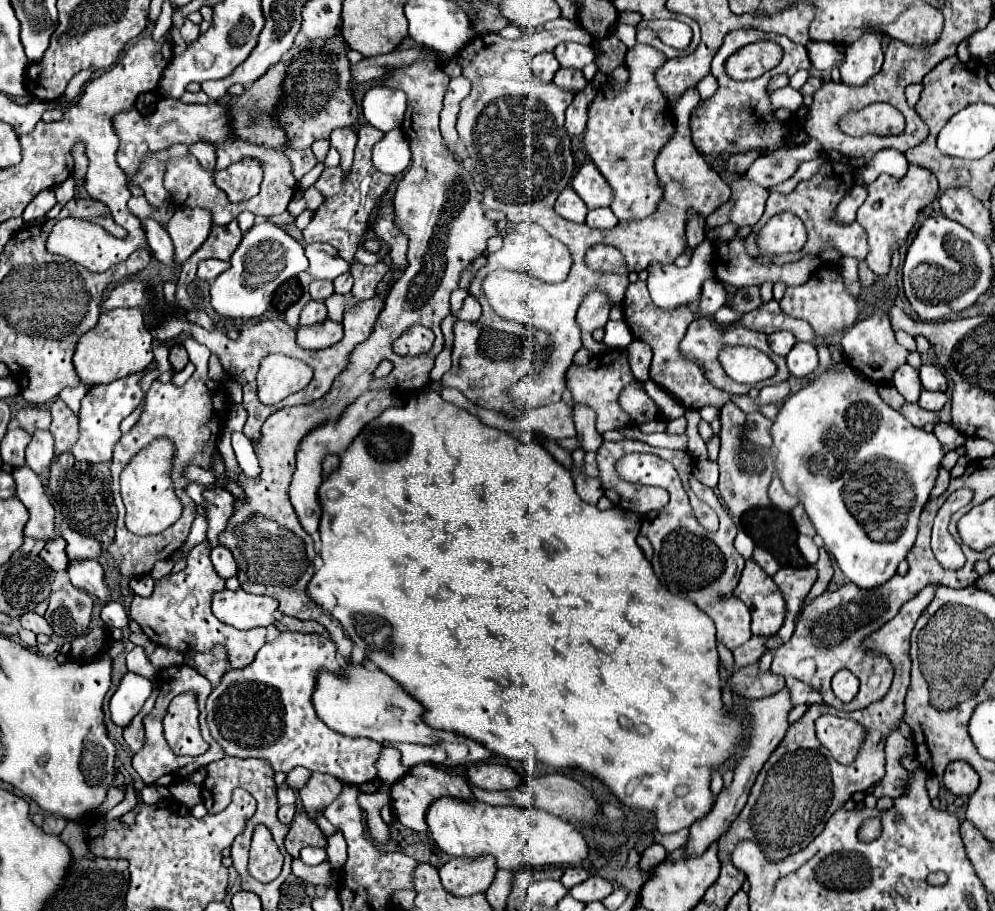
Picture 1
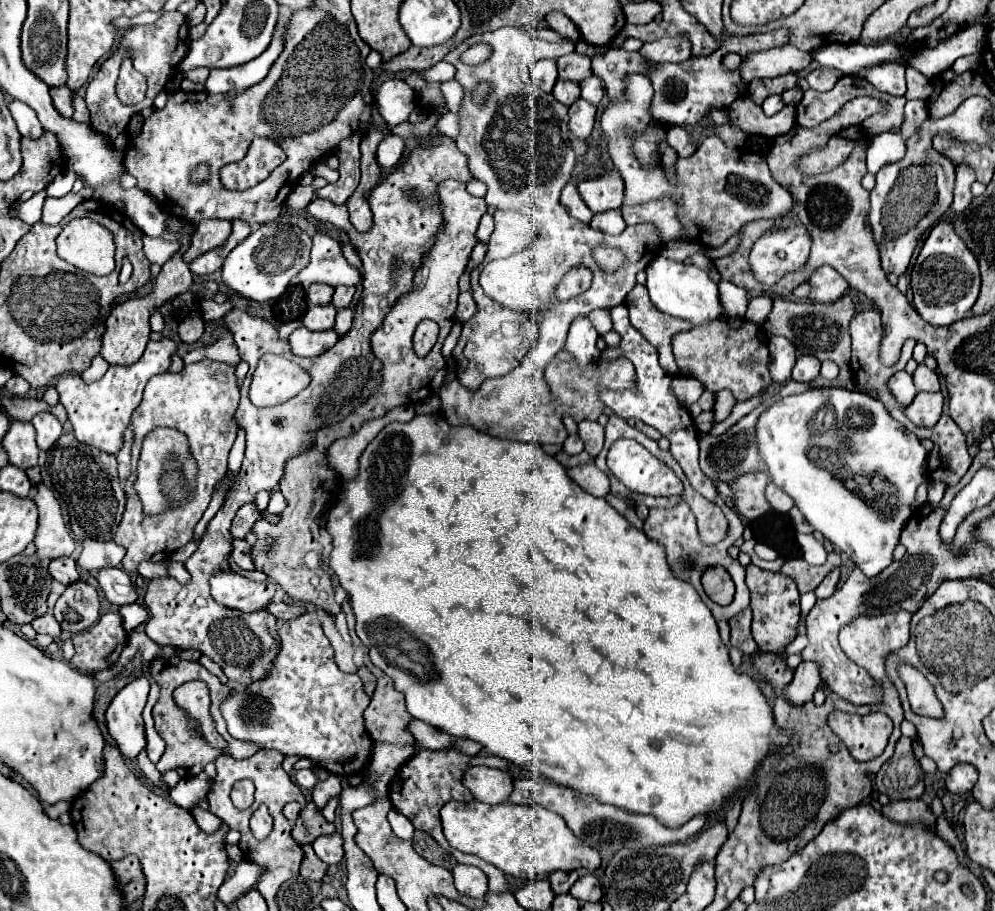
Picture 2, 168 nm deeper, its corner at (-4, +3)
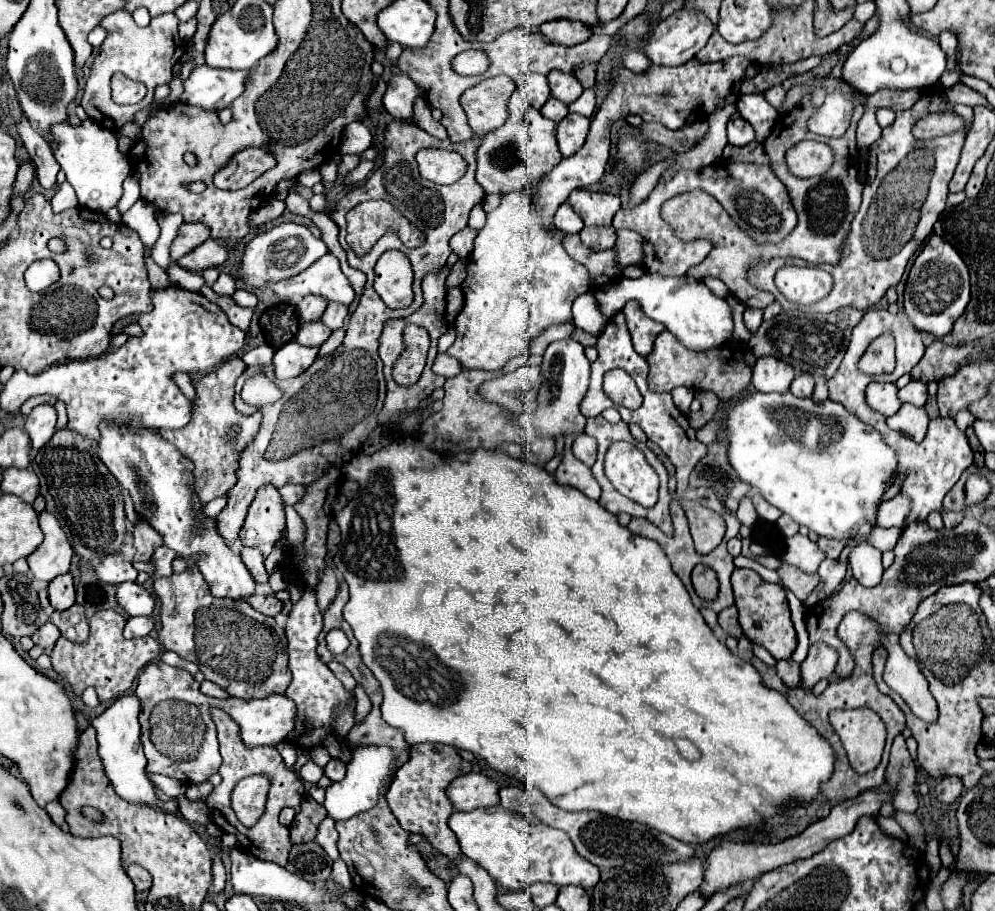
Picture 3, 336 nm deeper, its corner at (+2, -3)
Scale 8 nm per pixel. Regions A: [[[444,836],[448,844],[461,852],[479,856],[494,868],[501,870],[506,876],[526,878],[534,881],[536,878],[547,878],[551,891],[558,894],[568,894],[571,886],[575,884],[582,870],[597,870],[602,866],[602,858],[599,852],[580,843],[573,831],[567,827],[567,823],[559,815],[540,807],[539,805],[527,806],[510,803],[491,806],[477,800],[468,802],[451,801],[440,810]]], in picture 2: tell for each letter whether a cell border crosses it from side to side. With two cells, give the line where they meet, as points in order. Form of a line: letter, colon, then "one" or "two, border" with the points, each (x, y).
A: two, border (581, 870), (556, 870), (551, 871), (545, 876)

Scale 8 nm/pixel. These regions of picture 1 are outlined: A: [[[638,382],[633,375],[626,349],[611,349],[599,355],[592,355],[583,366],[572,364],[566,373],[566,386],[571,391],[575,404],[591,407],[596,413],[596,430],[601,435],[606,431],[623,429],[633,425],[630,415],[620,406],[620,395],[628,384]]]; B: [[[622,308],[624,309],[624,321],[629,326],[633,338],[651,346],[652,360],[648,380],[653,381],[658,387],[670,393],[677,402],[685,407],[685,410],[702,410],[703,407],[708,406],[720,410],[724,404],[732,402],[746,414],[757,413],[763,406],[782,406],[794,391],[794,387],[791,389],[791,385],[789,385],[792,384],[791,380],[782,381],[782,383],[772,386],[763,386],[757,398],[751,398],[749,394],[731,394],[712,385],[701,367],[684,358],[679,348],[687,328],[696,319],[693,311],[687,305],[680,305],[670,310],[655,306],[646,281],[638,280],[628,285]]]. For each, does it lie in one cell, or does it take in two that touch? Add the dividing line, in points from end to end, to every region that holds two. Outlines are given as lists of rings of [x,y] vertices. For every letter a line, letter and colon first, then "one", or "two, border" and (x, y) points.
A: one
B: one

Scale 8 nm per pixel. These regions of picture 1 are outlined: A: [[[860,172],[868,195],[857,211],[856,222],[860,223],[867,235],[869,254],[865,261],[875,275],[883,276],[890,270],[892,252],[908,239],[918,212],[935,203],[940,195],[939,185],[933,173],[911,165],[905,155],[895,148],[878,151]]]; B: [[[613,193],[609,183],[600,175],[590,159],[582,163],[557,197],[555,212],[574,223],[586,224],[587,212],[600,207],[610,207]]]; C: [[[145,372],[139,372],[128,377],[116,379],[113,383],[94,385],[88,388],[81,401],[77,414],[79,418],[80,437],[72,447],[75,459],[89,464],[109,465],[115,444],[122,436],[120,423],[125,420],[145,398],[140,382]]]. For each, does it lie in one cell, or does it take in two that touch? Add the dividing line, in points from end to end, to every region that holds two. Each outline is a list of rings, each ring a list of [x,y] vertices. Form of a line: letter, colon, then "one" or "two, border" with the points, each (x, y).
A: two, border (910, 164), (907, 171), (899, 179), (895, 179), (889, 174), (880, 173), (866, 186)
B: two, border (570, 184), (569, 186), (589, 210)
C: one

